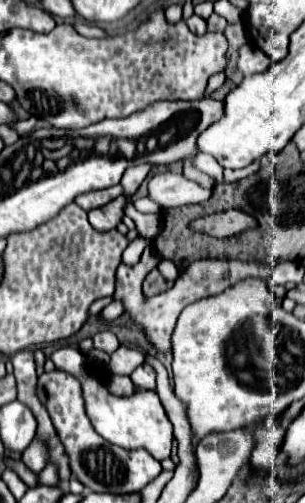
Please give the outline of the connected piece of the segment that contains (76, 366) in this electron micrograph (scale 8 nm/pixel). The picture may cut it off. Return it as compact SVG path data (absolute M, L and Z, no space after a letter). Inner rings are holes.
M61 347L53 351L51 361L55 363L57 369L67 371L79 379L81 389L83 389L83 399L85 399L85 413L91 425L95 427L95 431L103 439L125 449L143 447L155 459L169 457L171 443L173 443L173 427L155 391L140 391L140 395L129 395L129 397L113 395L105 385L105 373L97 373L87 361L87 357L79 349L73 349L73 347Z

